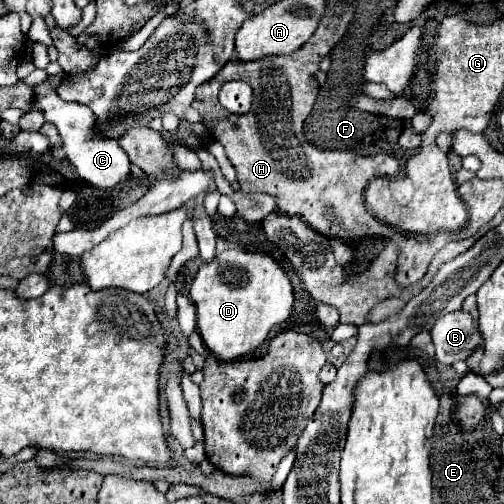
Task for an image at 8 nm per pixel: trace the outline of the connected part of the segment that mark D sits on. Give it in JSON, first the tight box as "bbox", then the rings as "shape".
{"bbox":[190,250,294,362],"shape":[[[226,250],[210,264],[200,266],[190,288],[190,300],[196,306],[198,332],[208,350],[218,360],[232,362],[256,350],[274,326],[290,318],[294,292],[284,270],[268,254]]]}

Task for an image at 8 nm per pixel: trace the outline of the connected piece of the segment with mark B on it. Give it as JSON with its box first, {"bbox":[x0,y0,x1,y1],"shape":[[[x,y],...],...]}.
{"bbox":[430,310,482,364],"shape":[[[466,310],[442,314],[430,330],[440,364],[454,364],[472,356],[482,346],[482,334],[474,326],[474,318]]]}

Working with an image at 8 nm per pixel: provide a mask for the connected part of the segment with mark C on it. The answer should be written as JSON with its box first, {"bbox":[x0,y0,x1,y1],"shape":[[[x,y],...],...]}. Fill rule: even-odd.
{"bbox":[32,82,130,188],"shape":[[[42,82],[36,86],[36,102],[32,108],[44,110],[46,120],[58,128],[66,158],[76,166],[82,180],[90,182],[96,188],[112,188],[130,174],[130,160],[126,152],[120,148],[116,140],[104,138],[104,134],[98,132],[96,116],[92,114],[88,106],[82,106],[78,102],[60,100],[58,94],[50,88],[50,84]]]}

